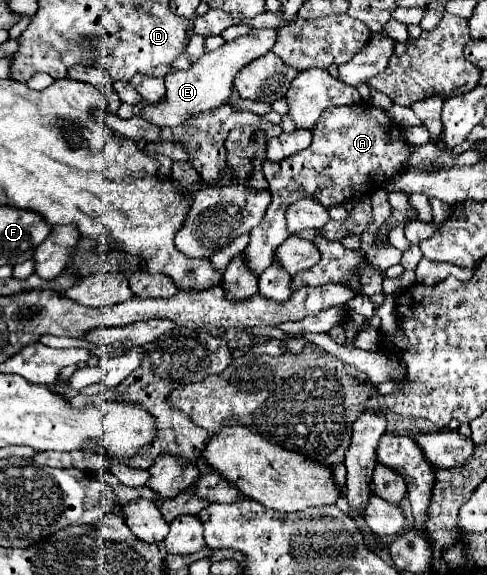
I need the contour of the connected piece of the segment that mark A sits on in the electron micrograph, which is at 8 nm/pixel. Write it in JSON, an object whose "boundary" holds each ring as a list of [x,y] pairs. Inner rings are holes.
{"boundary":[[[356,103],[346,107],[326,109],[312,129],[312,145],[296,157],[272,163],[264,161],[264,175],[270,183],[268,191],[272,203],[264,215],[264,221],[250,231],[250,243],[244,253],[248,253],[248,265],[260,275],[274,257],[274,251],[288,237],[284,217],[286,209],[302,197],[312,197],[324,207],[340,205],[348,199],[362,199],[370,191],[378,191],[384,181],[392,179],[400,169],[410,167],[410,155],[416,147],[404,139],[404,131],[394,119],[368,103]]]}

